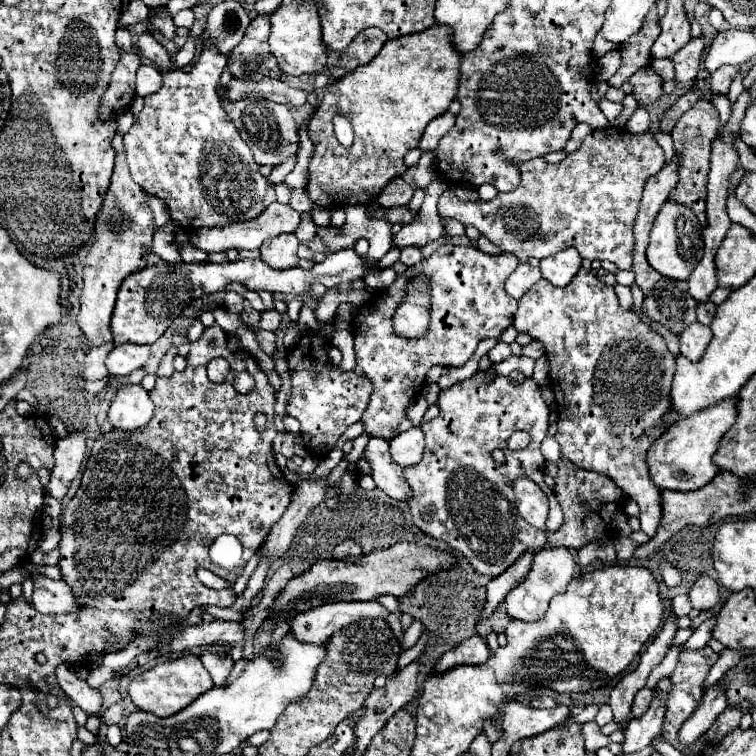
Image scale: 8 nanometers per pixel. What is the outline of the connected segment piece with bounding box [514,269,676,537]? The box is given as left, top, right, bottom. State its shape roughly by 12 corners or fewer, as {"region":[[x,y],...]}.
{"region":[[586,269],[540,279],[514,327],[538,339],[556,441],[614,479],[654,537],[646,453],[676,361]]}

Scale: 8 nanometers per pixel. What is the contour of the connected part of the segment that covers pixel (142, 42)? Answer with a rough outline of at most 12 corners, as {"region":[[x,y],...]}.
{"region":[[144,33],[136,43],[142,57],[150,59],[158,69],[170,67],[168,51]]}

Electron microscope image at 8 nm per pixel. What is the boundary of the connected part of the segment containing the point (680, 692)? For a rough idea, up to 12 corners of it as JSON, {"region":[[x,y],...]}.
{"region":[[708,645],[682,651],[670,677],[662,739],[676,733],[696,711],[704,681],[718,661]]}

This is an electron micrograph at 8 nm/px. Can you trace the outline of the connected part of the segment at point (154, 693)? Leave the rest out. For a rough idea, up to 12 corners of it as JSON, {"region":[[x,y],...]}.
{"region":[[198,655],[158,663],[130,683],[132,703],[170,717],[212,689]]}

